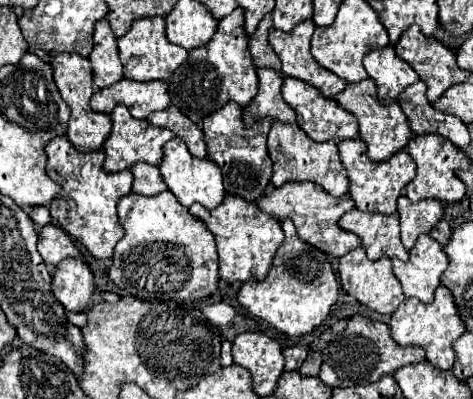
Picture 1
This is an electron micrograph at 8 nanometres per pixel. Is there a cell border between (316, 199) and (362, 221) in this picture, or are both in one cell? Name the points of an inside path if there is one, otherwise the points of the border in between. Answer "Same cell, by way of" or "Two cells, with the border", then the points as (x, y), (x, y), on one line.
Two cells, with the border (355, 207), (344, 216), (341, 216), (338, 225), (343, 230), (356, 234), (358, 239), (361, 239), (362, 247)

